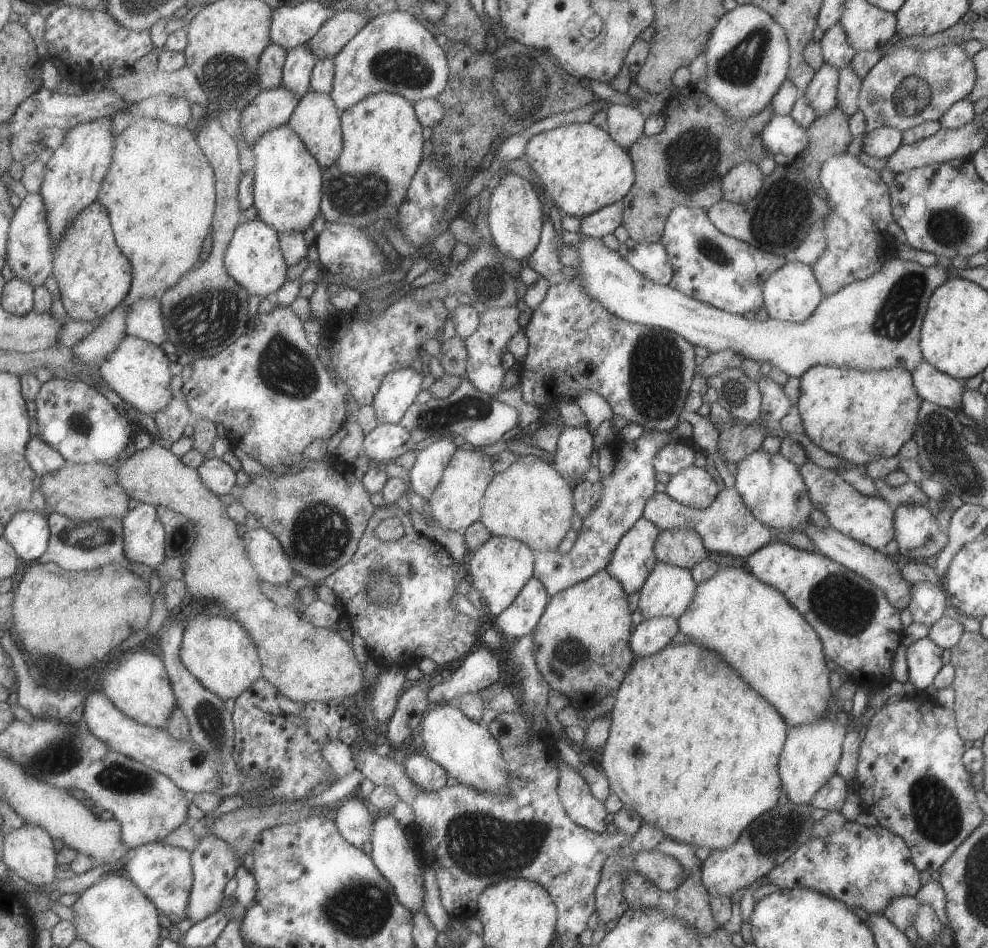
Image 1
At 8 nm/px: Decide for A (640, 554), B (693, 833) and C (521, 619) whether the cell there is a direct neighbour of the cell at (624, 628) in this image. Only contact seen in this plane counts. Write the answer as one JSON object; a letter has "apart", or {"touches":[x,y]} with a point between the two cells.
{"A":{"touches":[616,581]},"B":{"touches":[625,674]},"C":{"touches":[540,615]}}

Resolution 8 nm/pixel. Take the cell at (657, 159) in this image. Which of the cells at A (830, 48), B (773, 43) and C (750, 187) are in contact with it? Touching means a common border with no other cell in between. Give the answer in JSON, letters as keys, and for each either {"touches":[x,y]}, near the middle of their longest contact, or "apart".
{"A":"apart","B":{"touches":[725,113]},"C":{"touches":[727,170]}}

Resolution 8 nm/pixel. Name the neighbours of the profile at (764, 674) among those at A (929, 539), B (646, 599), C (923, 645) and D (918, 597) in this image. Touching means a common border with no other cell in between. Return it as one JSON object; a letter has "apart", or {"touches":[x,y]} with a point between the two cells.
{"A":"apart","B":{"touches":[689,602]},"C":"apart","D":"apart"}

